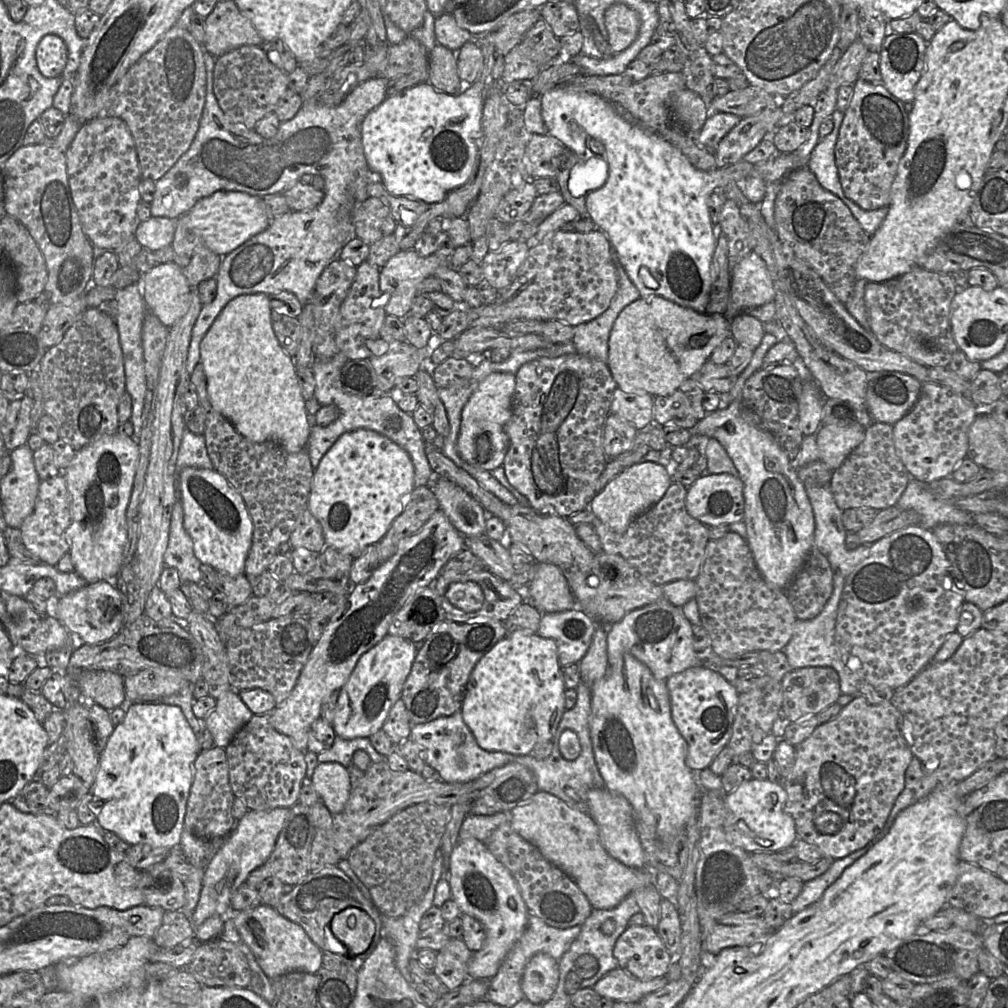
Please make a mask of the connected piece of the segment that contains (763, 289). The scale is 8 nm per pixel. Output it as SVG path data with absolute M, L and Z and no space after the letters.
M751 251L732 270L729 300L723 316L731 320L746 309L772 302L774 297L774 284L766 264Z

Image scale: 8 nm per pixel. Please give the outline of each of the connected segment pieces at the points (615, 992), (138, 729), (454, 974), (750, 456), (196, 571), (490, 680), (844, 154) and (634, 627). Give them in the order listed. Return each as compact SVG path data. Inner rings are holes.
M617 967L604 975L592 988L600 997L614 1001L639 1002L645 995L662 989L668 982L665 976L643 981Z
M163 702L126 703L125 718L115 726L100 752L92 793L101 799L102 808L95 823L101 830L116 833L131 846L146 843L157 848L178 850L198 754L196 734L179 706Z
M450 938L436 953L433 972L448 990L454 990L469 979L468 963L472 955L462 938Z
M734 400L705 417L689 430L692 435L717 439L732 459L744 484L744 522L747 543L758 570L773 588L785 591L814 548L815 517L804 484L797 475L794 462L781 448L776 438L762 425L758 416L741 400Z
M178 499L172 510L167 549L164 565L177 569L181 582L202 583L201 562L194 554L193 541L184 528L184 512Z
M530 631L507 634L476 664L467 684L461 714L480 748L488 752L531 755L534 748L553 740L565 710L565 686L557 644Z
M858 78L835 145L835 163L847 198L864 210L888 207L909 133L909 114L904 102L892 95L882 83L871 83Z
M665 598L631 611L619 622L606 625L606 627L609 666L618 660L622 660L624 655L631 654L644 663L651 670L654 677L660 681L666 681L672 675L678 674L688 668L703 666L703 654L698 654L693 647L693 626L684 616L682 608L674 606Z

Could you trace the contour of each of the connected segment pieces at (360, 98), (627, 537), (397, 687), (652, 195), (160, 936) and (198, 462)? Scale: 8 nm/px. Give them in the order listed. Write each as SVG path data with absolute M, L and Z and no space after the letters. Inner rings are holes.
M203 49L203 55L206 67L206 96L199 129L189 149L168 172L155 181L151 216L176 220L188 213L198 200L208 197L216 191L238 191L262 198L267 195L283 193L298 182L304 174L323 177L325 185L323 189L324 198L319 206L312 210L289 211L271 219L269 226L264 231L251 237L241 246L222 257L216 275L216 297L211 303L202 307L192 329L186 365L189 376L193 373L197 364L200 363L202 339L228 302L243 294L264 293L272 295L281 291L288 291L293 293L304 305L310 299L316 281L324 268L338 258L342 247L355 237L353 223L350 232L340 232L337 229L337 215L348 194L354 197L356 204L369 197L367 186L372 180L372 171L368 167L364 155L361 127L367 114L385 100L387 96L386 87L389 82L383 77L371 78L358 85L337 106L326 106L320 102L305 103L291 120L280 124L274 137L266 139L254 130L248 129L245 125L234 122L220 108L213 90L216 58L205 49Z
M673 482L663 498L646 512L638 516L628 529L618 534L606 526L589 508L568 519L573 526L591 524L597 532L602 552L619 555L651 582L663 586L675 580L696 580L704 561L709 541L705 524L689 515L686 508L687 489Z
M387 634L359 658L348 681L340 689L332 723L337 736L343 739L370 738L382 729L391 707L401 698L418 646L402 637Z
M553 88L542 95L541 115L549 135L559 139L575 157L585 164L592 158L603 159L608 165L605 183L586 194L587 216L605 233L616 249L620 261L642 298L659 296L679 306L704 314L711 286L711 263L720 227L714 229L707 199L714 191L730 182L743 183L748 176L758 176L766 184L779 183L789 172L805 164L793 153L777 153L759 164L744 160L724 168L702 171L695 168L674 145L657 133L644 130L623 119L606 99L581 89Z
M167 911L153 941L159 948L189 946L195 940L195 927L182 911Z
M185 428L176 461L176 477L186 468L212 470L214 466L209 458L204 435L196 435Z

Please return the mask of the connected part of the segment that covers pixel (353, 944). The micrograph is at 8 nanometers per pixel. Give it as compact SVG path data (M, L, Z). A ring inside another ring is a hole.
M348 907L333 917L331 931L351 954L359 955L370 946L375 933L375 924L364 911Z

